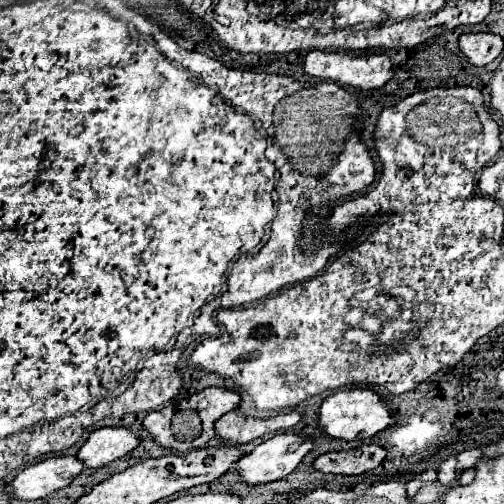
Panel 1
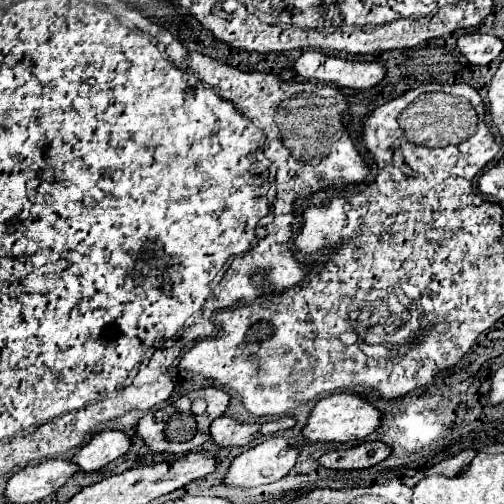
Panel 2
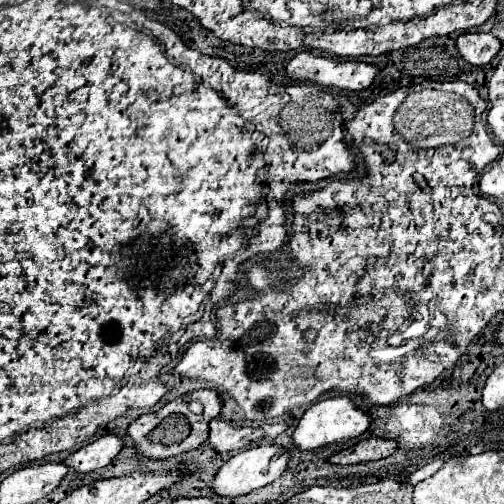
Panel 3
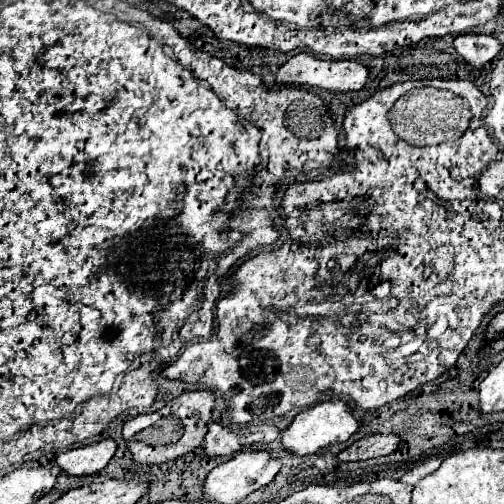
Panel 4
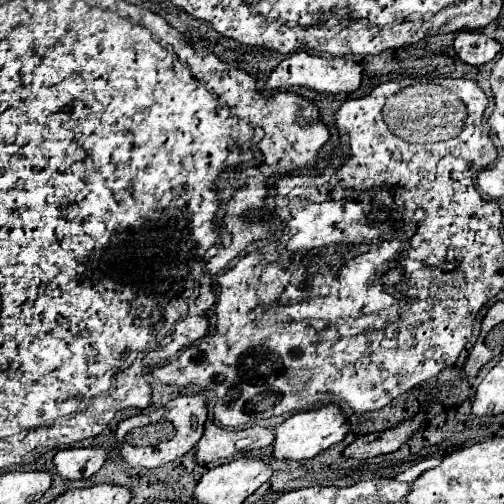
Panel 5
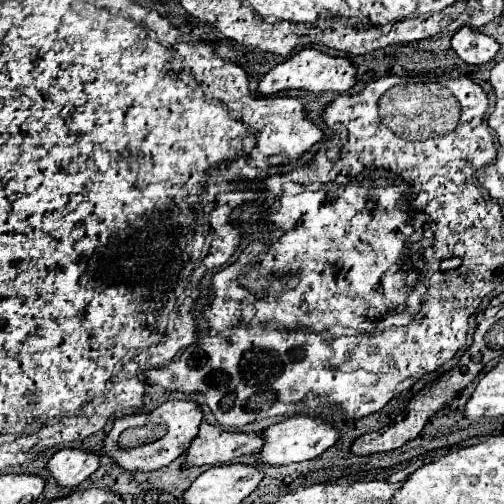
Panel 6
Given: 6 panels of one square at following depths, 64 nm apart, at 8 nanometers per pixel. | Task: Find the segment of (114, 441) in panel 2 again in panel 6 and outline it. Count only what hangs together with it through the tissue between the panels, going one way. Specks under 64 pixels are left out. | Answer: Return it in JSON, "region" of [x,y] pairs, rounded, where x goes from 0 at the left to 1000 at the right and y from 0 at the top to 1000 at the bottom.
{"region":[[[127,889],[111,897],[99,917],[95,933],[111,948],[111,956],[123,968],[147,968],[159,956],[167,956],[179,940],[187,940],[198,925],[198,905],[179,893],[155,893],[155,889]]]}

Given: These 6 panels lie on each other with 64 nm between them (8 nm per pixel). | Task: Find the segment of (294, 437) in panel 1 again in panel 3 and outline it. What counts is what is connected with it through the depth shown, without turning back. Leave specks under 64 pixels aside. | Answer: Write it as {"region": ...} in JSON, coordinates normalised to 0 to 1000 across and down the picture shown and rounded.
{"region":[[[516,881],[508,889],[472,897],[429,940],[425,976],[433,984],[440,984],[440,988],[468,988],[468,984],[492,980],[492,976],[500,976],[508,968],[532,964],[536,956],[544,956],[548,948],[560,944],[560,937],[571,929],[571,917],[575,917],[575,901],[563,897],[560,885],[552,885],[552,881]]]}

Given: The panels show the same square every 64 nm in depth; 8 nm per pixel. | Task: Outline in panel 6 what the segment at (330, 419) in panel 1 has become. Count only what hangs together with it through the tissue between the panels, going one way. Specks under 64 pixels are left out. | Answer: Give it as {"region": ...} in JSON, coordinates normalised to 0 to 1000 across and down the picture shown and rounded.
{"region":[[[579,825],[567,829],[563,837],[552,837],[544,845],[536,845],[532,853],[520,857],[524,869],[524,889],[516,897],[516,909],[524,921],[536,925],[560,925],[560,921],[579,921],[579,917],[603,917],[603,913],[619,913],[627,905],[635,905],[647,889],[663,885],[675,869],[675,857],[667,853],[667,845],[643,829],[627,829],[627,825]]]}

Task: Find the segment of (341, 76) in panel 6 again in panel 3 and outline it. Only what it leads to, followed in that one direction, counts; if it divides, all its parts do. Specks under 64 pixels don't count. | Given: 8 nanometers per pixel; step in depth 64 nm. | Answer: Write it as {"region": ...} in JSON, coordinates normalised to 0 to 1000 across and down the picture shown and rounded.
{"region":[[[595,103],[579,115],[567,135],[579,159],[627,163],[639,171],[663,171],[683,179],[722,179],[742,163],[746,135],[738,127],[706,123],[706,119],[671,119],[643,115],[615,103]]]}

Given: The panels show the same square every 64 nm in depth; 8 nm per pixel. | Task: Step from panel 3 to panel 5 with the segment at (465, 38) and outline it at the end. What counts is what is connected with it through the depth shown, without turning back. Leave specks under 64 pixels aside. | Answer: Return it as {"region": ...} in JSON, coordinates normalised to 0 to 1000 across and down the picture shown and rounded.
{"region":[[[913,63],[901,79],[901,99],[925,127],[956,131],[972,123],[996,91],[956,63]]]}

